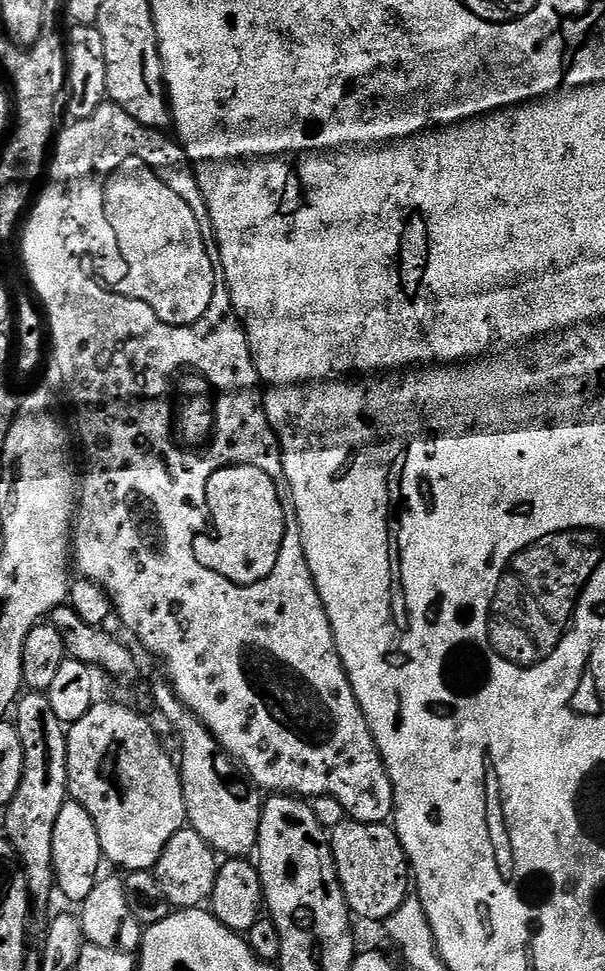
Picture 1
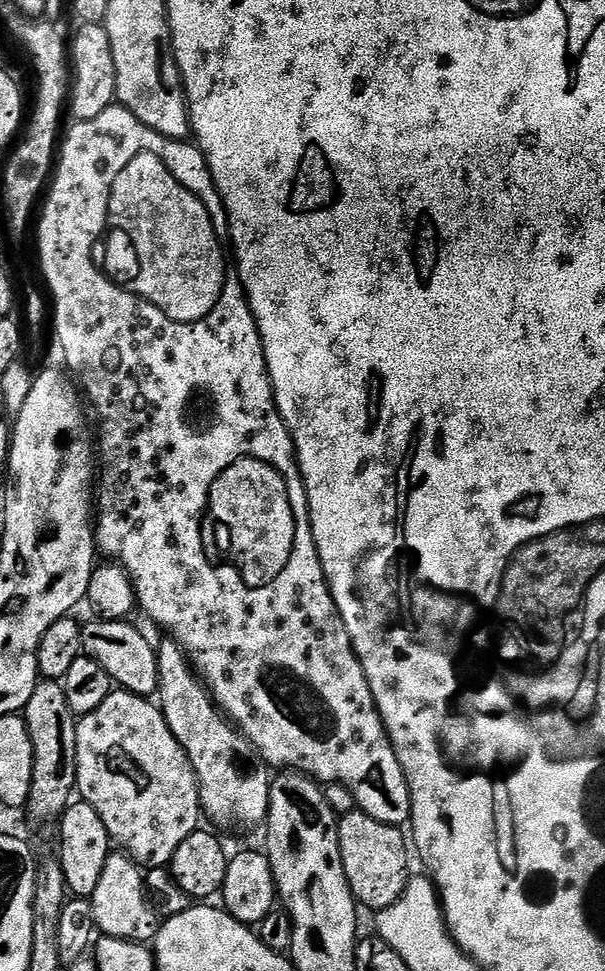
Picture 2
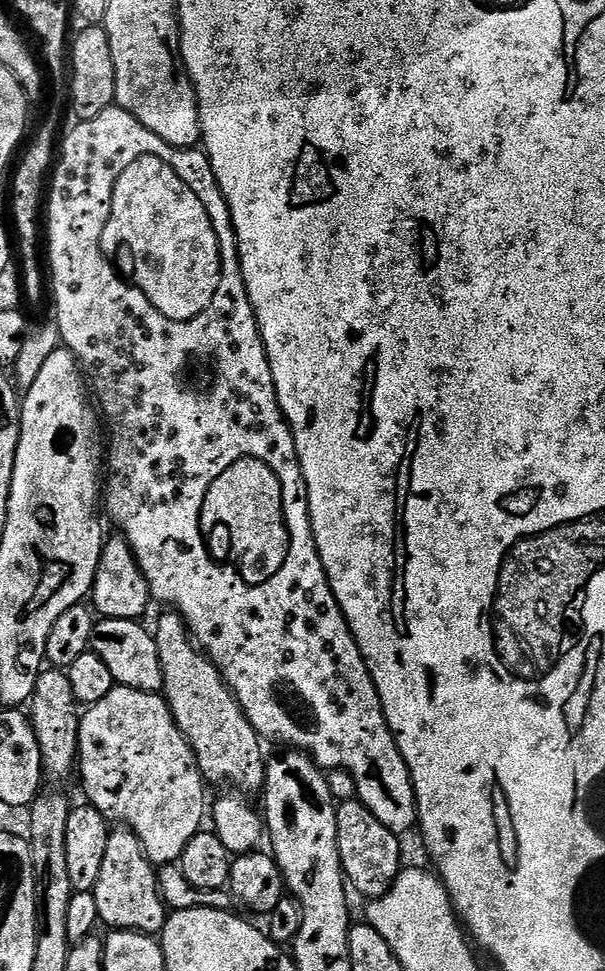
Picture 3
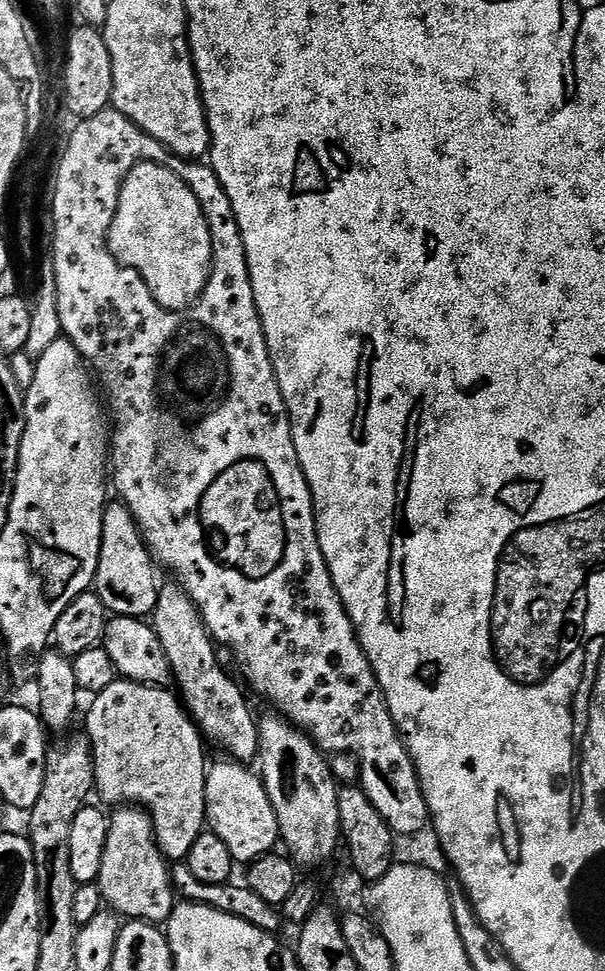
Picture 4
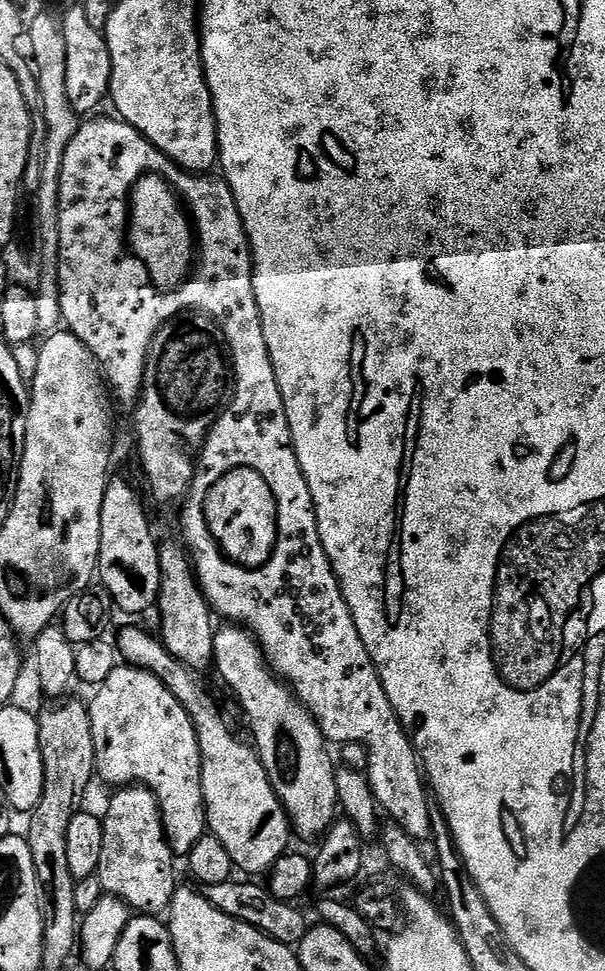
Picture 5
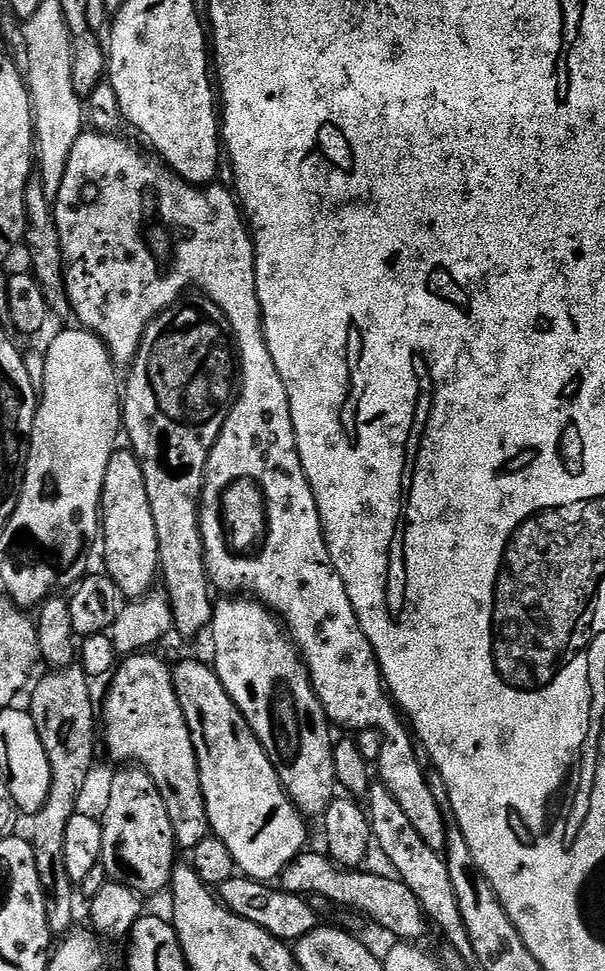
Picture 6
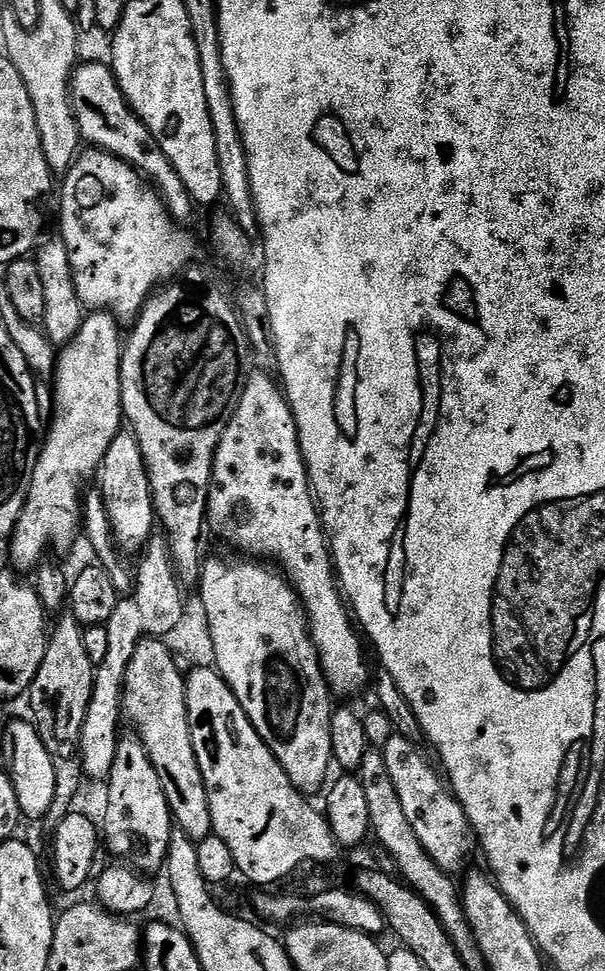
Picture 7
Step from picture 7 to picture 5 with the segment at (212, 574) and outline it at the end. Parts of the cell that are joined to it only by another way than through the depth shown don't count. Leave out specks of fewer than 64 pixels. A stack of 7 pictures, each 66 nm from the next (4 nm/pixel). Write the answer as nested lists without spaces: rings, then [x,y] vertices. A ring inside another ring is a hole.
[[[240,626],[224,627],[228,628],[219,629],[214,638],[214,668],[216,664],[229,690],[240,699],[241,710],[248,715],[248,724],[252,727],[251,739],[268,772],[270,786],[288,816],[291,831],[305,832],[308,836],[315,832],[323,834],[338,816],[333,753],[331,756],[324,749],[324,735],[316,725],[316,719],[308,713],[307,706],[268,667],[264,651],[251,631]]]

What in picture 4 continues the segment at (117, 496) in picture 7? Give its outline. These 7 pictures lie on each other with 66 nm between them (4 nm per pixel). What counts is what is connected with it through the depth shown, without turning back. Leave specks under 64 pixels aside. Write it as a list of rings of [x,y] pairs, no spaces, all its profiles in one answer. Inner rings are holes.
[[[111,501],[104,509],[102,546],[99,548],[98,570],[93,580],[94,590],[111,615],[136,619],[149,617],[157,604],[159,579],[156,564],[140,532],[139,524],[125,505]]]

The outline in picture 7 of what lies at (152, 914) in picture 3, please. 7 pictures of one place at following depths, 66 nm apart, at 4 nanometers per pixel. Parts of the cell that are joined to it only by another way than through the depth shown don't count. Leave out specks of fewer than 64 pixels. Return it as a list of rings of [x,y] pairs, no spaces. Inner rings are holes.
[[[121,735],[114,766],[106,781],[108,805],[104,808],[102,820],[102,844],[117,861],[131,866],[141,873],[152,874],[165,867],[168,847],[174,831],[172,811],[166,802],[164,781],[154,766],[146,746],[139,735]]]

